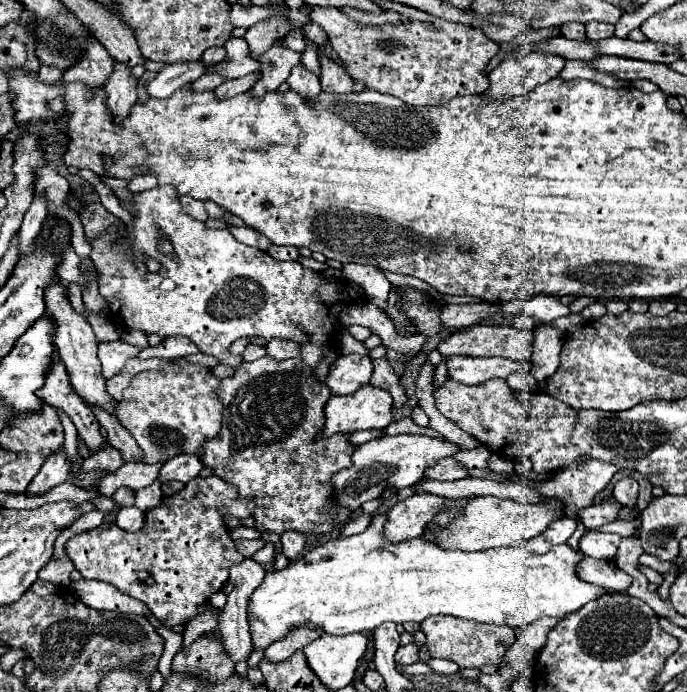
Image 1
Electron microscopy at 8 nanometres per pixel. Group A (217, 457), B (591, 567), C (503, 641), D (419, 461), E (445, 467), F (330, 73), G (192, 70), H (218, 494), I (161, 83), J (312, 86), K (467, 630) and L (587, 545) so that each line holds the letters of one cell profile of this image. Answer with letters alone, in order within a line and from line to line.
A
B
C K
D
E
F
G I
H
J
L

